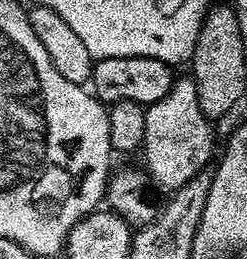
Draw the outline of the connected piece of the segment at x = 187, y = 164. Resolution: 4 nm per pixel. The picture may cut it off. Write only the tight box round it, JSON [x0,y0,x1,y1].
[141,79,215,190]

